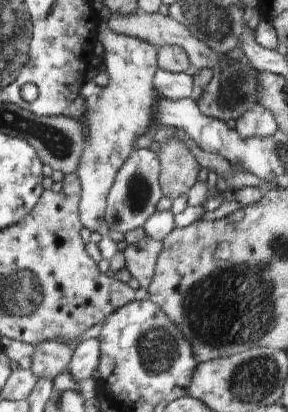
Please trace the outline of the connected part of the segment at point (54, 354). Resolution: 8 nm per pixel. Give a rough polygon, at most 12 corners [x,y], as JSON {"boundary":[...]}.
{"boundary":[[56,341],[35,346],[30,370],[51,381],[69,365],[74,346]]}

